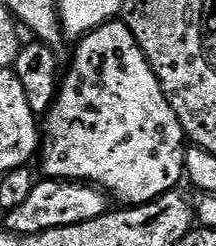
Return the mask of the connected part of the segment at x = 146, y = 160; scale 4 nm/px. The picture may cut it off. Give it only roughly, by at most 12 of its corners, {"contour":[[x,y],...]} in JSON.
{"contour":[[132,29],[77,40],[41,174],[126,207],[183,182],[188,140]]}

